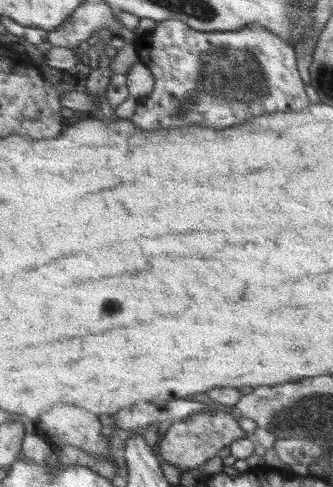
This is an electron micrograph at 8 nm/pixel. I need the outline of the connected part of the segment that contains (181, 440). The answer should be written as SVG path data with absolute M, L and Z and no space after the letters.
M207 409L187 416L184 420L164 426L165 436L158 442L162 459L180 471L196 469L210 458L214 458L222 448L246 437L246 432L238 428L236 418L220 410Z

